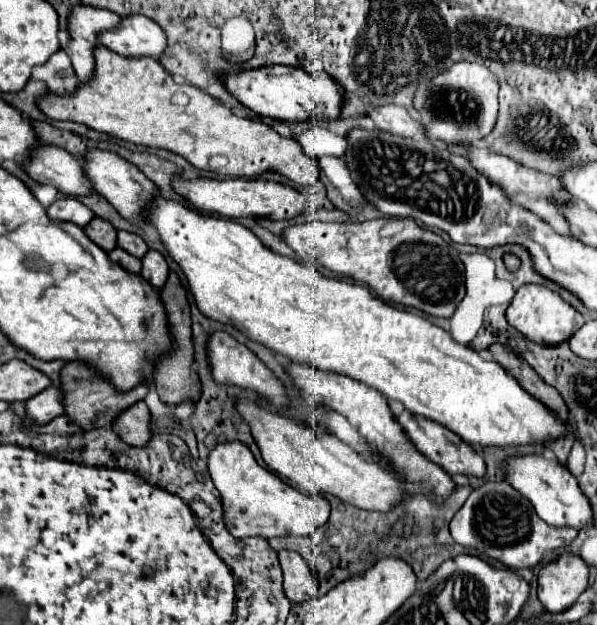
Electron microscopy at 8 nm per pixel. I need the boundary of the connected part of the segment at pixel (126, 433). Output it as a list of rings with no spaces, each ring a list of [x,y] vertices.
[[[138,401],[134,405],[130,405],[122,415],[118,415],[118,419],[112,423],[112,429],[126,439],[126,443],[130,445],[142,445],[150,439],[150,411],[146,407],[144,401]]]

